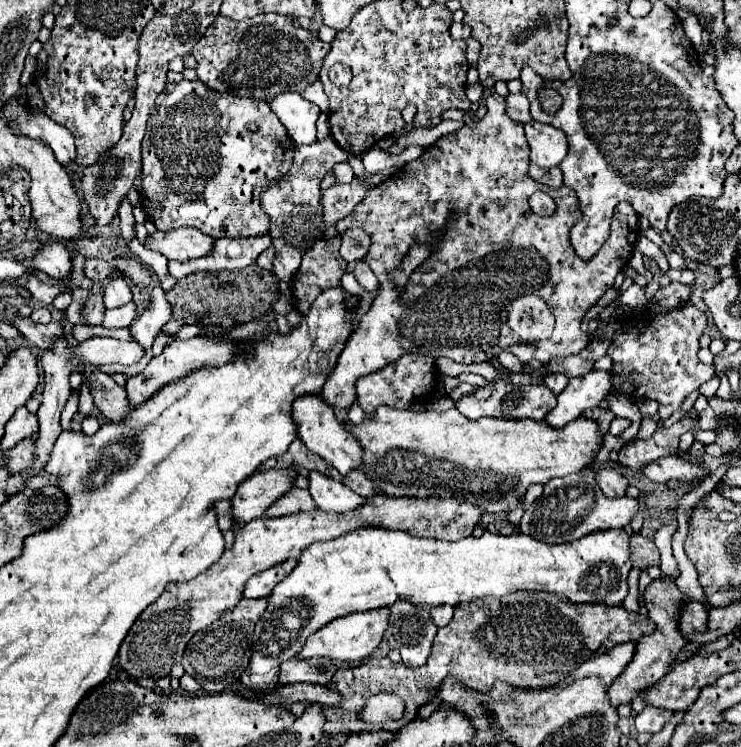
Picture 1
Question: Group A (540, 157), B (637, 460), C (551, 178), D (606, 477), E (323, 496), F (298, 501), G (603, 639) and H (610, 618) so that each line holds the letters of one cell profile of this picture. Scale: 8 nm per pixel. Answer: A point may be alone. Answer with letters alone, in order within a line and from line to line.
A
B
C
D
E
F
G H

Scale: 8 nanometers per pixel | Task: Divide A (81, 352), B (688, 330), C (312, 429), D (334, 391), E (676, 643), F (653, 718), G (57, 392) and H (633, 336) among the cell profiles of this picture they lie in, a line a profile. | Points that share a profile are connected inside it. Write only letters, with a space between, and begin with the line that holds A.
A G
B H
C
D
E
F

